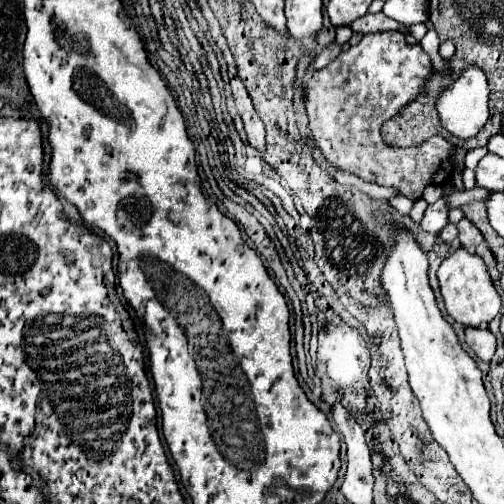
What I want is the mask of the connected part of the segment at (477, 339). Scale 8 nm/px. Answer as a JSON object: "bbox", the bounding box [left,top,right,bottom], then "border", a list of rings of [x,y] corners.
{"bbox":[466,327,496,361],"border":[[[468,327],[466,329],[466,343],[468,347],[480,357],[482,361],[490,361],[496,351],[496,337],[486,327]]]}

